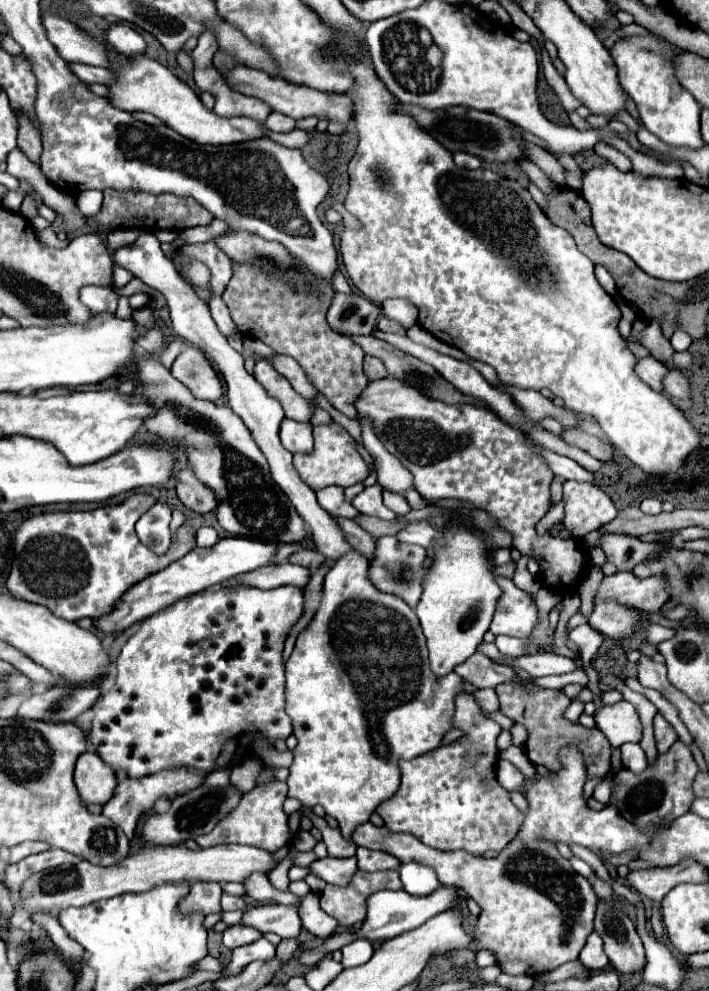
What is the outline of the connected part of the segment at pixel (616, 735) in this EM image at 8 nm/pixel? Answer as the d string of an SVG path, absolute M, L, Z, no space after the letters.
M628 701L602 705L594 713L594 719L612 747L620 747L628 741L638 743L642 739L642 723L638 719L636 709Z

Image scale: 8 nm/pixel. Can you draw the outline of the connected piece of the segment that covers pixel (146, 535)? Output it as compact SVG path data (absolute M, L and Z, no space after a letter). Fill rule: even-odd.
M152 505L136 523L136 533L142 545L146 545L156 555L164 555L170 547L170 507Z

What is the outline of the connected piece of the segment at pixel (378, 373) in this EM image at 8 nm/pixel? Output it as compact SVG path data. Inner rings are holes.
M370 355L364 359L364 371L366 371L366 377L368 377L370 381L376 381L376 379L382 379L382 377L388 375L384 363L378 361L376 357L370 357Z

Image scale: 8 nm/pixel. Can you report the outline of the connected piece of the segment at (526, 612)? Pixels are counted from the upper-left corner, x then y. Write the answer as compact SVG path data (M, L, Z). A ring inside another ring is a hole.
M498 577L498 585L502 587L502 599L498 601L490 631L494 635L528 637L538 621L538 609L532 597L508 577Z

